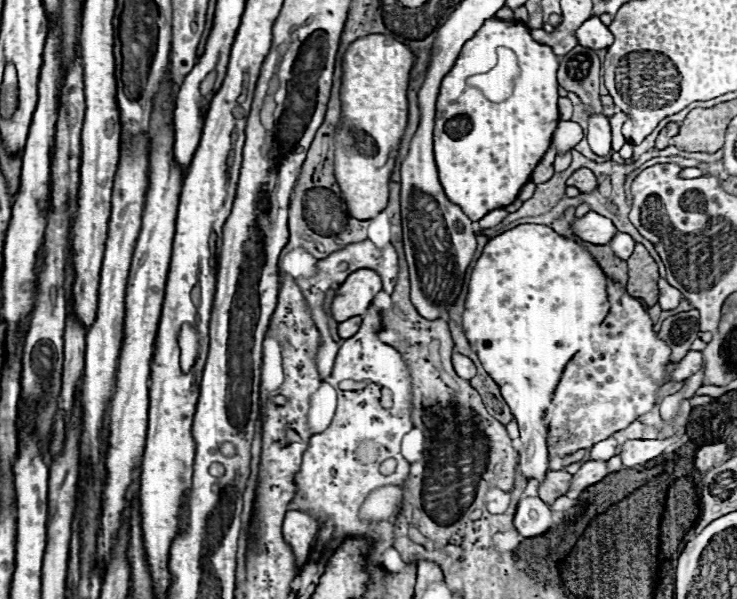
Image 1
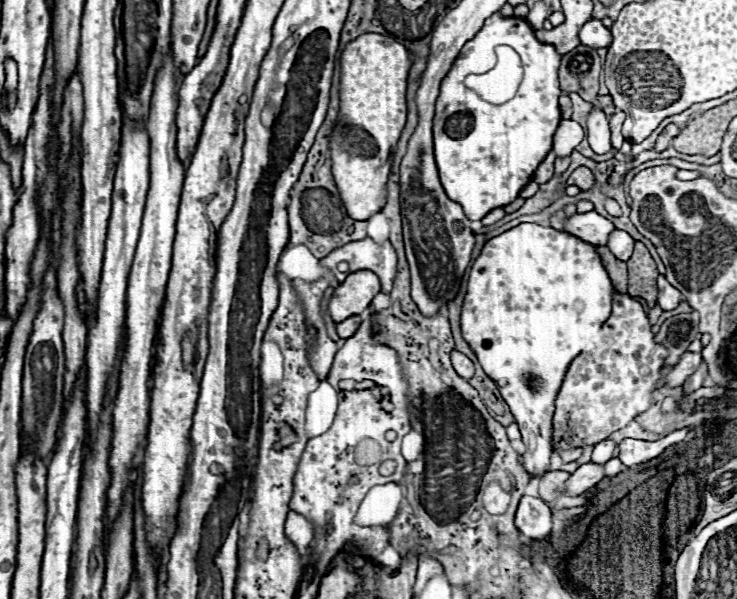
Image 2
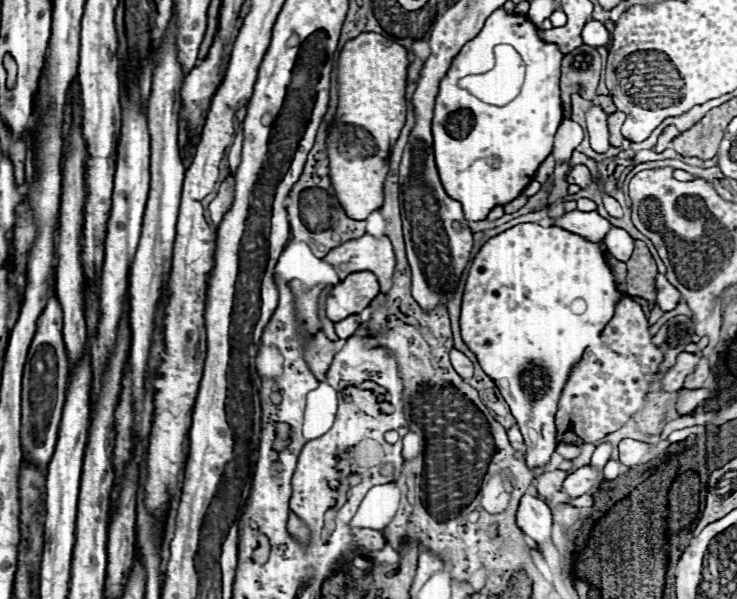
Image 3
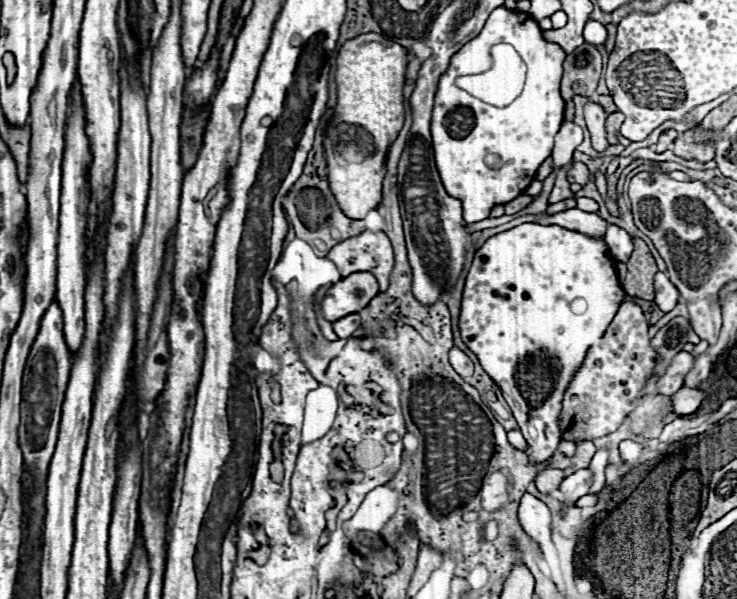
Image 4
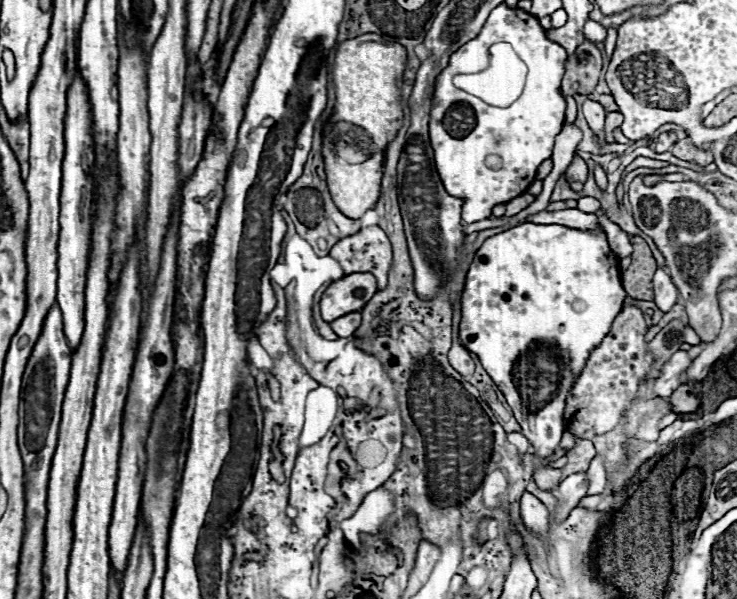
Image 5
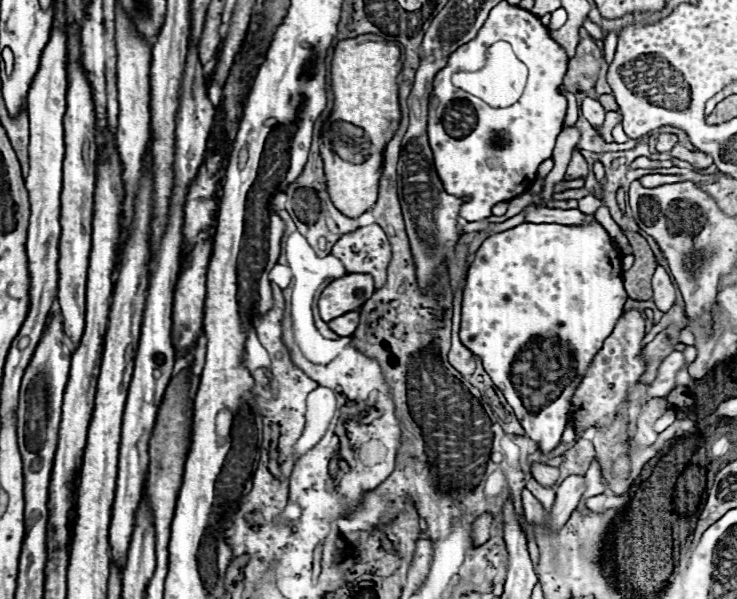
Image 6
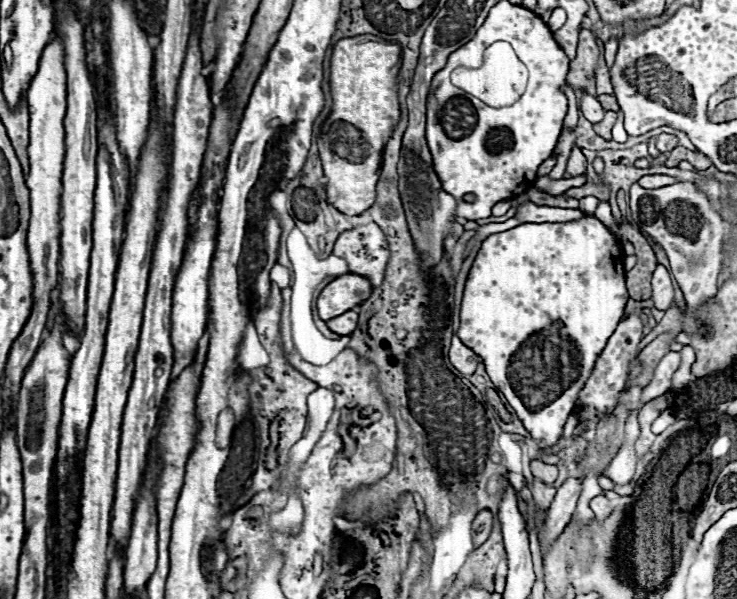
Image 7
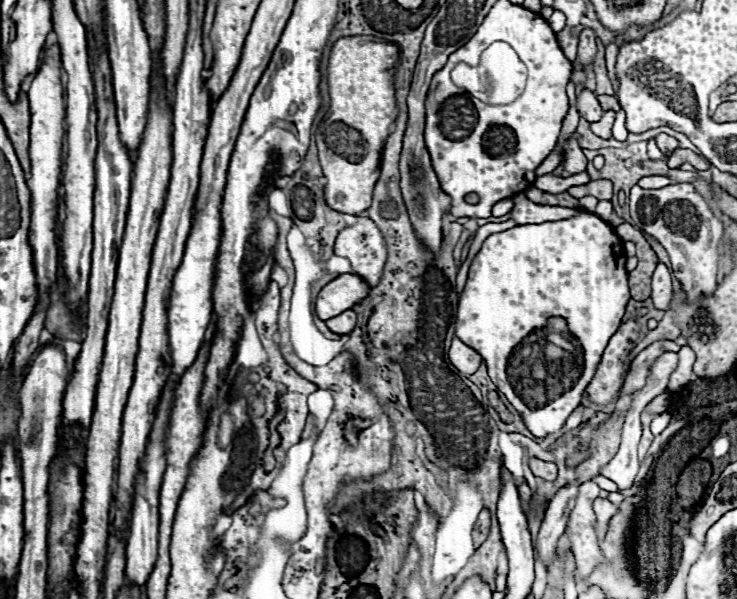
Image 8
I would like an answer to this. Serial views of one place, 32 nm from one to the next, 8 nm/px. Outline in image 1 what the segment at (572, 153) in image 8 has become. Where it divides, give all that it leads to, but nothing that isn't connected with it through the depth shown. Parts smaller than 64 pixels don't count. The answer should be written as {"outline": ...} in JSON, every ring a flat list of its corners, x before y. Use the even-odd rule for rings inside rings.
{"outline":[[578,168,566,184,576,186,580,192,592,192,596,188,596,176,588,168]]}

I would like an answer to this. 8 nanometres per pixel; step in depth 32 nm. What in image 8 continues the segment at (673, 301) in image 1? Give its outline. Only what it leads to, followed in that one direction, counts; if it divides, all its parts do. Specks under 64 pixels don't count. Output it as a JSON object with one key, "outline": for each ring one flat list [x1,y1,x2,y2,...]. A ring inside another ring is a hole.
{"outline":[[658,262,652,276,652,302,656,308,668,310,670,300,672,300,672,276,666,264]]}

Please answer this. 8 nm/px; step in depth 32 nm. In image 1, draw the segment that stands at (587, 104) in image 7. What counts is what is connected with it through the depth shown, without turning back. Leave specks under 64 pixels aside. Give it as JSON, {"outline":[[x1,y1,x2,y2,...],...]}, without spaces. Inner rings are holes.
{"outline":[[590,114,586,138,588,138,588,144,594,154,598,154,598,156,610,154,610,150,612,150,610,126,608,126,608,118,604,114]]}

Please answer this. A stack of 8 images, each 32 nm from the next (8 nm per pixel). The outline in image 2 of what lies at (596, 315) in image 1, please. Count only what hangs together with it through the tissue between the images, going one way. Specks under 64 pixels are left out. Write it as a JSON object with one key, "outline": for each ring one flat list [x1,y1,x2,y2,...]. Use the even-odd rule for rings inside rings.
{"outline":[[514,226,500,236,490,238,472,264,460,318,462,336,478,356,484,372,498,384,502,398,508,402,516,424,520,426,522,442,526,444,522,464,536,478,540,478,550,464,554,402,568,366,610,318,612,298,614,284,596,252,596,246,550,226]]}

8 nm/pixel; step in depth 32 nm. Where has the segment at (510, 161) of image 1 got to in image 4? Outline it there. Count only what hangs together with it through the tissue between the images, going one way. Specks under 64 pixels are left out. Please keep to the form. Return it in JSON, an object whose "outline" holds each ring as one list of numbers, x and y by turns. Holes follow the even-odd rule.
{"outline":[[498,6,482,32,452,56,450,68,440,76,430,122,432,148,442,184,452,198,462,200,468,224,486,220,494,206,518,198,530,186,538,166,550,158,554,136,564,122,564,100,560,96,564,58,562,48,542,36,542,28,530,14],[498,42,512,44,528,66,522,94,506,108,484,104,454,86,458,76,488,70,492,66,490,48]]}

